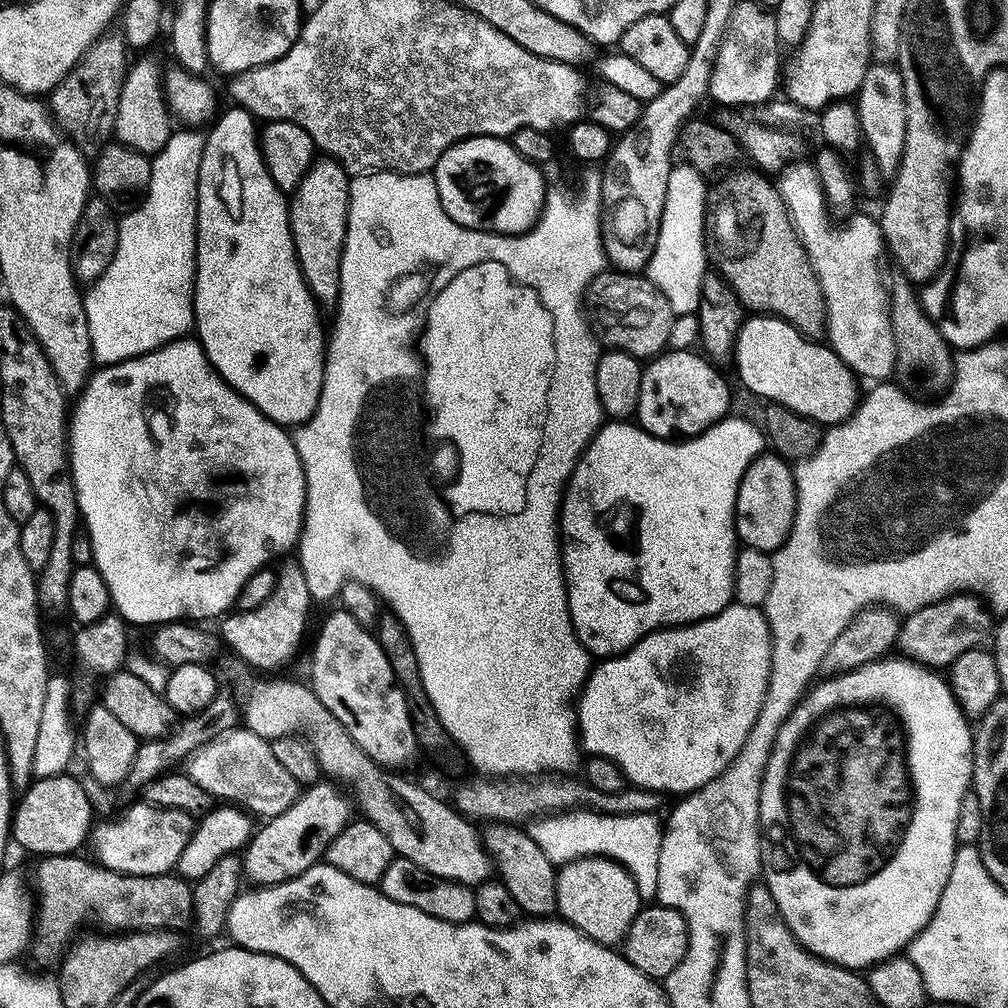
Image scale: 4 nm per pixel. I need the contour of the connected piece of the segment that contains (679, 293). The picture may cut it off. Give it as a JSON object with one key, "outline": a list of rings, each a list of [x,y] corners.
{"outline":[[[680,162],[673,167],[670,174],[670,182],[668,183],[668,193],[664,199],[664,213],[660,223],[660,233],[656,239],[656,249],[652,251],[652,256],[648,260],[648,267],[646,269],[646,276],[666,296],[676,316],[696,314],[700,310],[700,291],[702,290],[702,278],[706,271],[706,265],[704,265],[706,188],[704,192],[704,184],[706,184],[705,177],[701,176],[698,170],[694,170],[691,164]]]}

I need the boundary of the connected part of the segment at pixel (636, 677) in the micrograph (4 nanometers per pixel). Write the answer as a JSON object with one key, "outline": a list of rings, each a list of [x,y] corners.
{"outline":[[[733,602],[718,614],[705,620],[695,620],[692,624],[681,624],[675,628],[661,628],[650,632],[620,656],[601,659],[597,664],[600,665],[597,668],[595,665],[589,671],[588,679],[584,681],[584,686],[578,693],[578,703],[575,705],[581,749],[588,756],[605,756],[613,760],[629,785],[663,794],[671,794],[670,792],[687,794],[698,791],[702,786],[706,786],[706,782],[722,774],[722,770],[733,760],[734,755],[746,740],[768,689],[772,669],[772,632],[761,607]]]}

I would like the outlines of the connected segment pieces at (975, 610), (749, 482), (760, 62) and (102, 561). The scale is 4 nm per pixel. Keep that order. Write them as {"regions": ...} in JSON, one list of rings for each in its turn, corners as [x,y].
{"regions":[[[[953,594],[950,596],[947,596],[946,598],[942,598],[938,602],[934,602],[930,606],[922,606],[917,612],[910,612],[907,613],[903,617],[903,619],[900,620],[900,633],[896,636],[896,643],[895,647],[898,649],[900,648],[899,655],[901,657],[914,660],[918,664],[924,665],[926,668],[931,668],[933,670],[944,670],[947,669],[951,664],[953,664],[959,656],[962,654],[966,654],[966,650],[970,650],[971,648],[979,648],[981,645],[985,643],[984,639],[989,639],[990,633],[993,631],[994,628],[994,616],[993,613],[990,611],[989,605],[985,603],[983,599],[979,595],[976,594]]],[[[771,450],[755,456],[746,466],[736,495],[736,538],[745,548],[775,553],[794,526],[796,474],[793,465]]],[[[740,2],[732,12],[728,26],[712,66],[708,96],[722,104],[761,106],[768,103],[777,95],[778,69],[781,67],[775,56],[776,50],[782,46],[775,15],[771,11],[763,12],[756,4]]],[[[177,338],[141,356],[97,367],[75,400],[76,405],[71,405],[68,421],[68,466],[72,470],[82,528],[94,546],[92,564],[106,582],[115,611],[123,616],[129,625],[159,626],[187,620],[208,622],[204,620],[210,619],[211,616],[223,617],[235,605],[238,590],[242,590],[246,578],[253,576],[259,568],[265,567],[271,556],[288,552],[291,548],[293,551],[297,547],[300,527],[304,525],[306,484],[296,441],[289,433],[288,436],[284,433],[287,431],[281,425],[266,418],[266,414],[259,412],[246,397],[238,395],[218,375],[215,368],[208,363],[208,356],[199,339]]]]}

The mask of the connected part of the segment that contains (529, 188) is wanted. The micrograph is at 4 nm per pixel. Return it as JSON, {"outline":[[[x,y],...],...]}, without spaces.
{"outline":[[[471,136],[469,140],[459,140],[442,153],[434,169],[438,198],[454,222],[480,232],[499,232],[502,236],[517,236],[535,226],[544,209],[546,195],[544,176],[540,172],[543,171],[512,147],[507,139],[498,136]]]}

